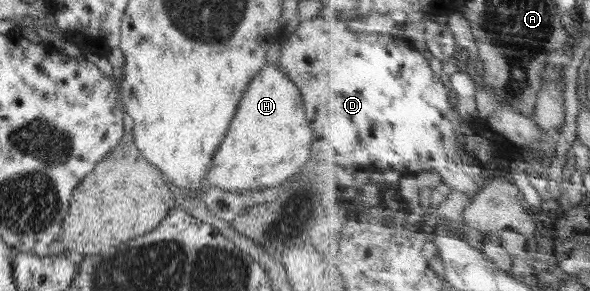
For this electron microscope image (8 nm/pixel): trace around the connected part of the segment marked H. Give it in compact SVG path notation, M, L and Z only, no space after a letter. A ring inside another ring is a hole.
M267 63L244 90L228 132L209 164L205 182L232 193L280 186L311 160L312 141L300 90L277 64Z

